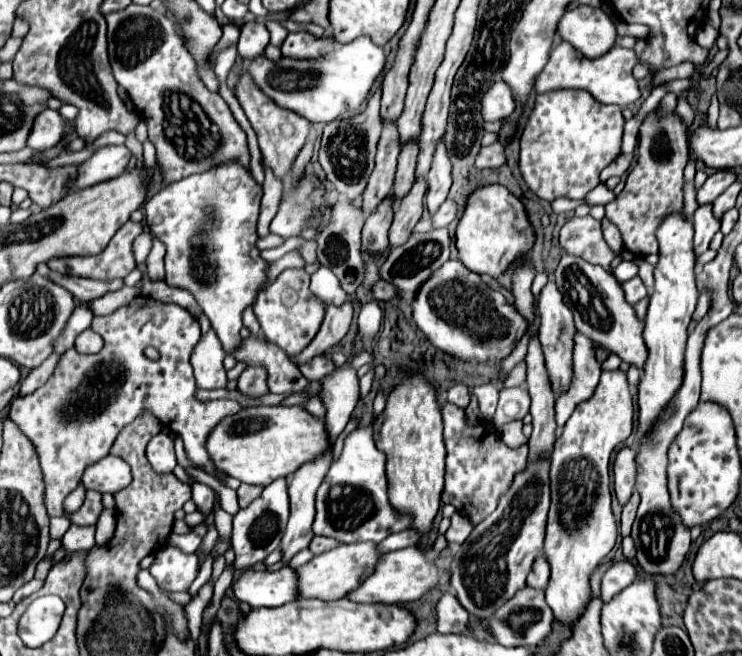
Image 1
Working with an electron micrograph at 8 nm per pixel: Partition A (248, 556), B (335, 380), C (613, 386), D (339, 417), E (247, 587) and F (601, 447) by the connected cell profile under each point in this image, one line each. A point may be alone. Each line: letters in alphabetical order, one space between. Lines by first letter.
A
B D
C F
E

